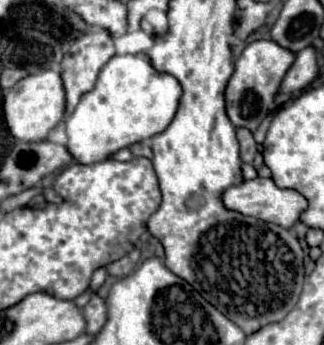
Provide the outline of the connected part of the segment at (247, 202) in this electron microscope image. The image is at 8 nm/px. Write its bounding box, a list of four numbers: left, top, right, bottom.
[222,176,308,228]

